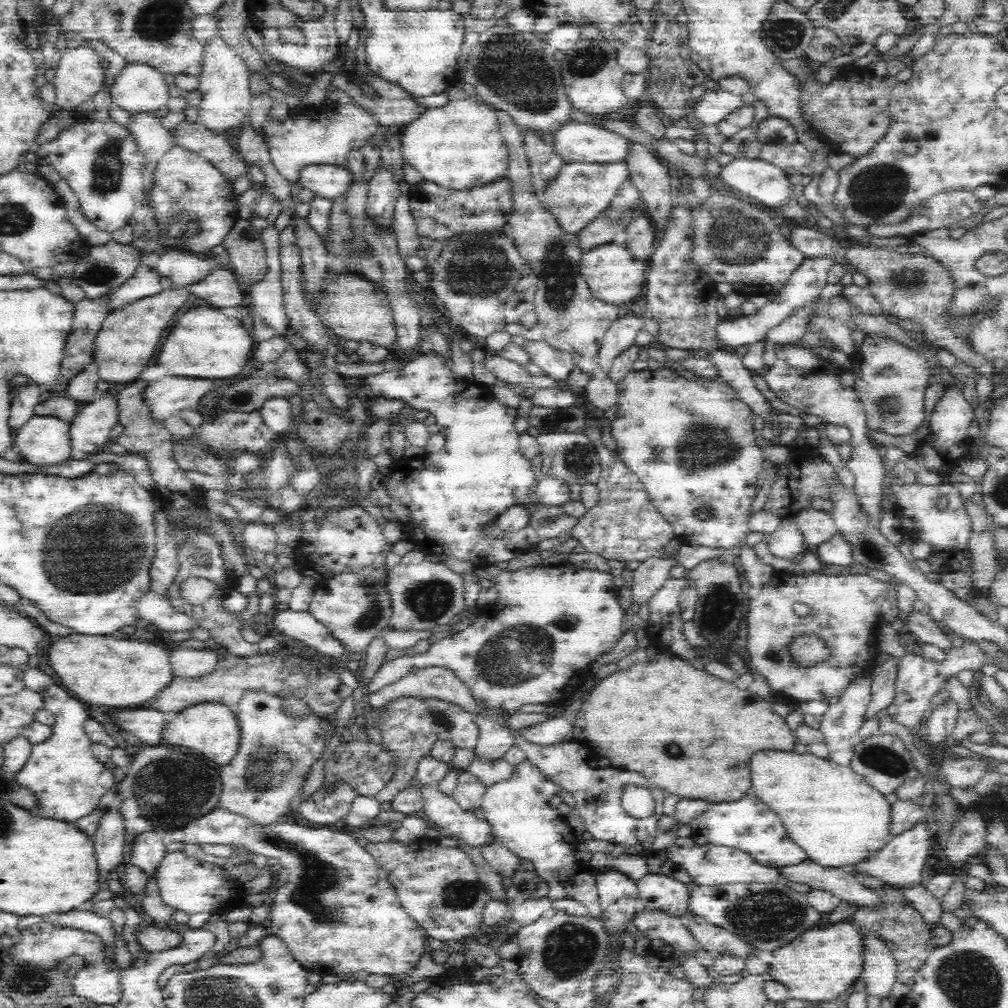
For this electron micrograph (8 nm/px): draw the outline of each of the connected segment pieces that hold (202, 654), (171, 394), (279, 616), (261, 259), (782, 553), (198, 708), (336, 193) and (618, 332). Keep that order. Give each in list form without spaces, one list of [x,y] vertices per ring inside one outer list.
[[[212,646],[206,650],[172,648],[170,650],[170,664],[172,664],[174,678],[196,680],[196,678],[210,676],[216,672],[220,656],[222,654],[218,650],[214,650]]]
[[[164,376],[154,384],[146,386],[144,398],[150,408],[152,420],[166,420],[180,414],[182,410],[196,410],[198,402],[214,390],[224,390],[224,380],[196,380]]]
[[[274,610],[272,618],[274,618],[276,630],[282,636],[286,636],[286,640],[306,642],[310,648],[316,648],[318,652],[332,656],[340,662],[342,662],[342,658],[348,656],[348,650],[310,612],[292,612],[292,610],[280,612],[280,610]]]
[[[238,218],[232,224],[222,246],[228,250],[226,264],[230,264],[232,272],[238,274],[242,278],[242,282],[248,286],[260,284],[260,280],[268,272],[262,230],[254,228],[252,220]]]
[[[794,520],[782,522],[782,526],[768,538],[768,550],[778,560],[794,560],[798,554],[806,554],[808,548],[800,534],[800,528]]]
[[[200,702],[180,710],[162,732],[162,740],[168,746],[182,746],[184,750],[196,750],[196,754],[216,762],[216,766],[228,766],[240,748],[240,726],[232,712],[232,706],[218,702]]]
[[[306,166],[300,170],[298,182],[304,190],[312,190],[318,198],[326,198],[330,202],[344,196],[354,184],[354,172],[344,166]]]
[[[628,310],[622,318],[618,318],[610,330],[604,336],[602,348],[598,352],[598,366],[608,374],[616,356],[620,356],[626,348],[630,348],[632,344],[636,344],[636,336],[638,332],[644,328],[644,320],[636,316],[632,310]]]

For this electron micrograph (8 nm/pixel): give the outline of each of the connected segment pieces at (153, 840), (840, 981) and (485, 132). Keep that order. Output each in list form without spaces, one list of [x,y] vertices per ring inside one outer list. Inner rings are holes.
[[[144,832],[140,834],[128,856],[126,856],[126,864],[138,866],[148,878],[156,876],[160,862],[166,856],[166,838],[162,832]]]
[[[846,920],[840,924],[828,924],[828,928],[822,928],[822,930],[810,930],[806,934],[802,934],[800,938],[796,938],[794,942],[774,950],[772,954],[774,954],[774,958],[772,958],[770,968],[768,968],[768,978],[786,986],[792,1000],[798,1000],[798,1002],[832,1002],[840,994],[852,992],[856,980],[862,978],[862,972],[864,972],[864,958],[862,958],[864,934],[856,926],[852,926],[850,920]]]
[[[478,98],[450,100],[444,108],[430,108],[414,124],[402,128],[404,164],[416,168],[424,182],[456,192],[468,192],[506,178],[510,158],[496,114]]]

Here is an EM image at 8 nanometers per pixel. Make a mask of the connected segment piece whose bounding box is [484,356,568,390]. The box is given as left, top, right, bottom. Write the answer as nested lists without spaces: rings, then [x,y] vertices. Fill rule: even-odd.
[[[500,356],[486,358],[484,366],[500,382],[504,382],[504,384],[518,384],[518,386],[524,386],[524,390],[526,388],[534,388],[534,390],[540,390],[540,388],[568,390],[566,382],[558,382],[558,380],[554,380],[550,376],[530,376],[530,372],[524,366],[520,366],[516,362],[510,362],[506,358],[500,358]]]

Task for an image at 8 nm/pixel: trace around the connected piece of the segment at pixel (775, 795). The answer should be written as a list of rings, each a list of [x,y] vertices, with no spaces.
[[[760,750],[750,760],[750,778],[752,790],[758,800],[782,820],[788,838],[798,844],[808,860],[824,866],[824,868],[844,868],[852,870],[858,862],[864,862],[882,846],[892,842],[896,836],[890,834],[890,818],[892,806],[886,802],[884,794],[866,782],[860,774],[856,774],[850,766],[838,766],[832,760],[816,758],[810,754],[796,752],[780,752],[780,750]]]

